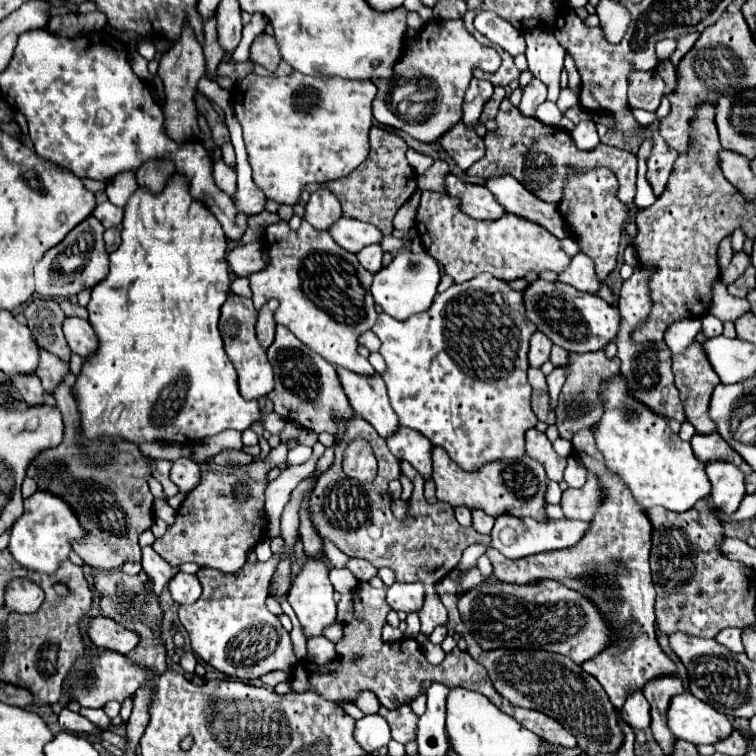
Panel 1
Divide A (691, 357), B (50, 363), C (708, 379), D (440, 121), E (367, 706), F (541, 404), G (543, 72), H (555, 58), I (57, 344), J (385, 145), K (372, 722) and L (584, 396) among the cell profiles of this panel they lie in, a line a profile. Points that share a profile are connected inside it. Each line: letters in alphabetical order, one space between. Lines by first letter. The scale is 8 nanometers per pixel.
A C
B
D
E
F
G H
I
J
K
L

